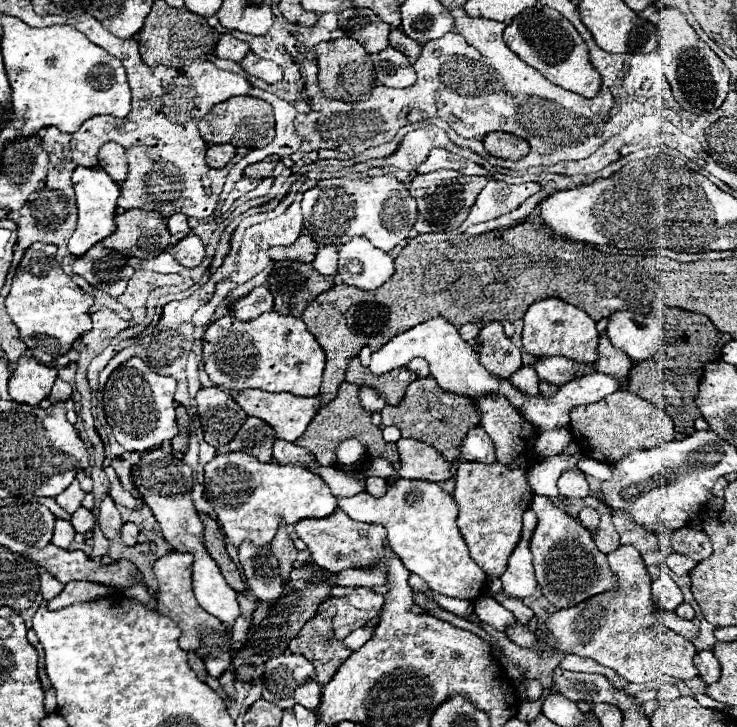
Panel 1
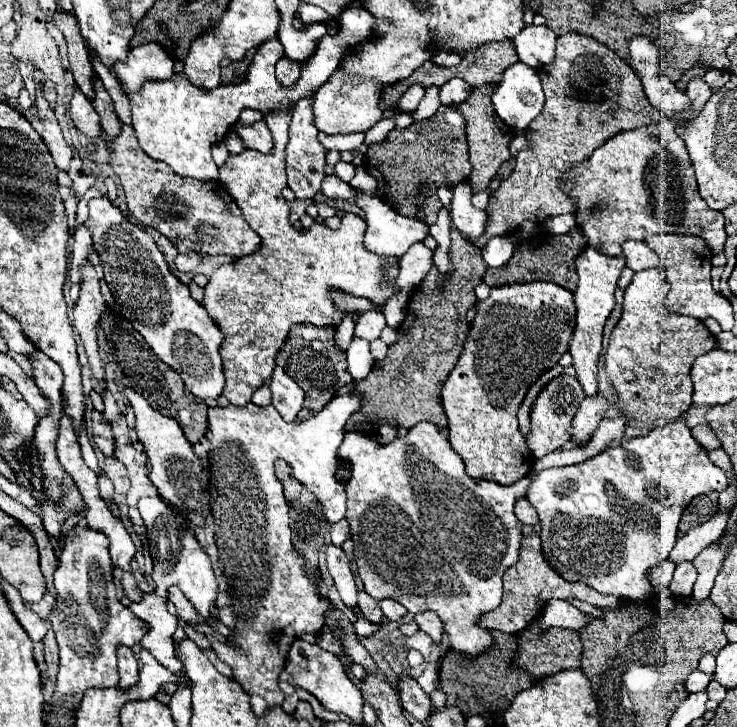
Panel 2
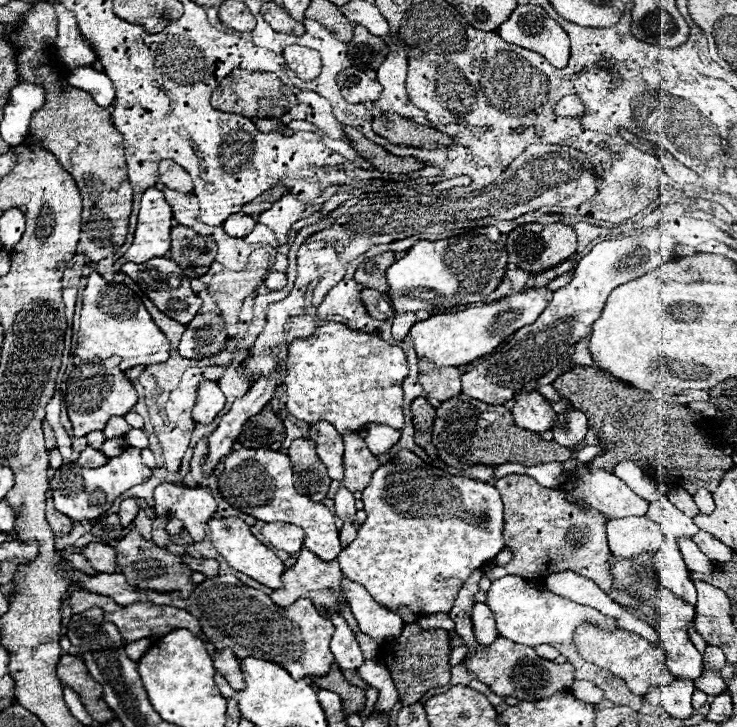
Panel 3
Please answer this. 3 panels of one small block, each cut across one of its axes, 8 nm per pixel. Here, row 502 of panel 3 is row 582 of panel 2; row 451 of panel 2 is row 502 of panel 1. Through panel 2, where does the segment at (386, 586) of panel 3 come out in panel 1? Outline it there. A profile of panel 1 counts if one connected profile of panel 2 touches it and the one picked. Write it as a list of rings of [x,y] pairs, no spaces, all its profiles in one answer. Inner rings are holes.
[[[400,478],[396,486],[388,486],[382,498],[374,498],[368,492],[360,492],[350,498],[342,498],[338,506],[358,522],[376,522],[388,530],[388,542],[404,566],[418,574],[434,592],[452,598],[478,598],[484,584],[484,572],[468,554],[458,526],[458,506],[450,494],[446,494],[436,482],[430,480],[406,480]]]

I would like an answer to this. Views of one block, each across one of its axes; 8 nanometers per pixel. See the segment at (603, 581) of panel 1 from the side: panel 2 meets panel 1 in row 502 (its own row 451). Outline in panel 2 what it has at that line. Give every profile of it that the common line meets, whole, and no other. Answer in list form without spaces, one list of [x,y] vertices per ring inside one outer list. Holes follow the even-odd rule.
[[[560,376],[554,378],[552,382],[546,384],[546,388],[540,392],[540,396],[536,398],[534,406],[532,406],[532,414],[530,414],[530,424],[532,430],[528,434],[528,448],[536,458],[542,458],[558,448],[562,448],[570,438],[572,438],[572,416],[576,416],[576,410],[580,406],[580,402],[584,400],[584,390],[580,388],[578,380],[574,376]]]

